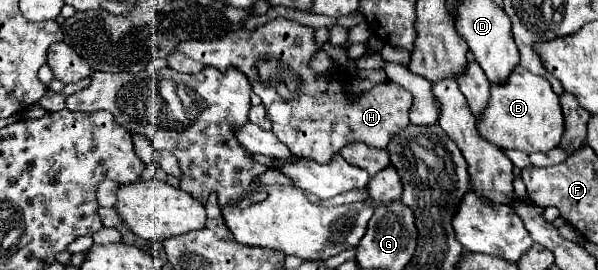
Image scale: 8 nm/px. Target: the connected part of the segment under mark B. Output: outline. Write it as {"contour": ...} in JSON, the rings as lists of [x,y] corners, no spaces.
{"contour":[[[517,66],[511,72],[507,84],[491,86],[491,100],[477,128],[485,140],[503,150],[521,150],[525,154],[533,154],[549,152],[561,144],[565,134],[565,120],[559,96],[553,92],[551,84],[543,76]]]}

